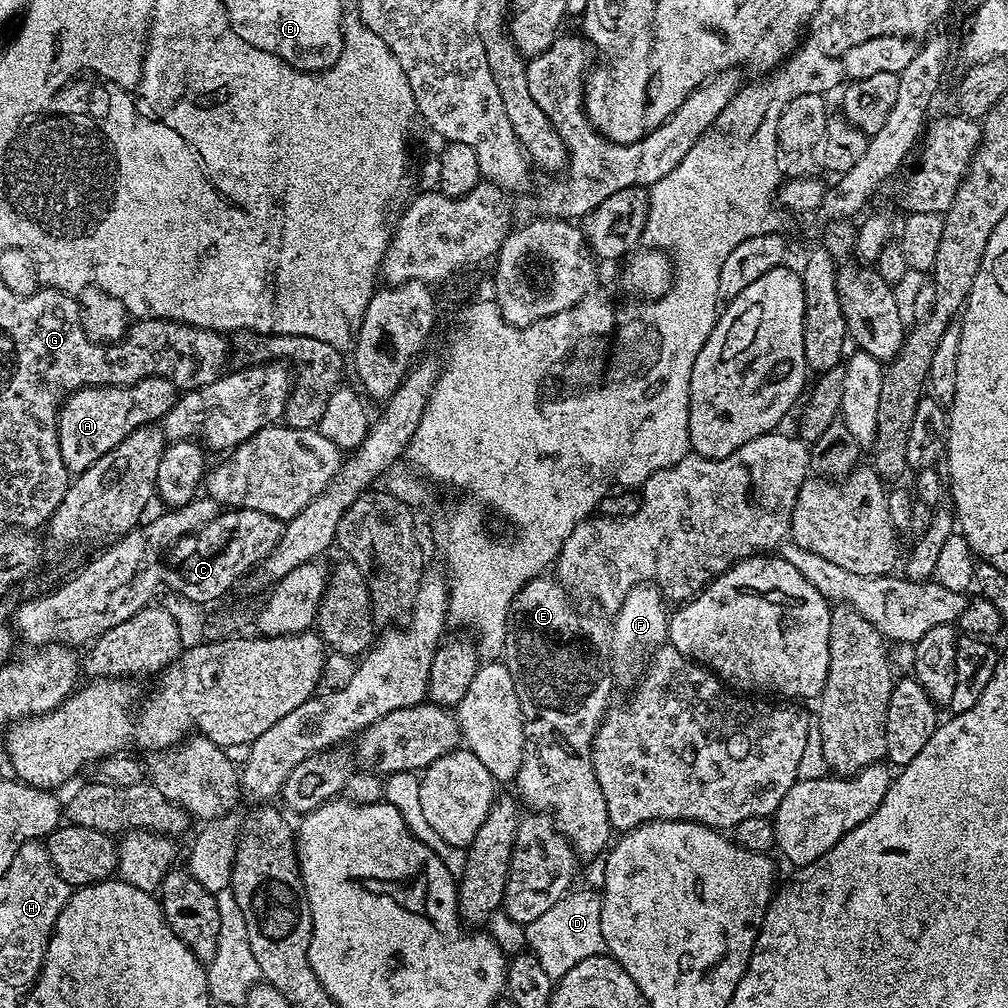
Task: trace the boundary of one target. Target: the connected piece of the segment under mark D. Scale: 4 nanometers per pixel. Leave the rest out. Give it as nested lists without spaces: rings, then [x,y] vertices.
[[[589,888],[576,891],[571,891],[524,928],[527,942],[525,945],[553,980],[565,976],[583,959],[603,955],[606,950],[601,924],[603,895]]]

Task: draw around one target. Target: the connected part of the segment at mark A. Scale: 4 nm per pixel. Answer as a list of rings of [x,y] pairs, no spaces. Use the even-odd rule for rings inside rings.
[[[151,376],[137,384],[127,384],[124,388],[101,386],[73,392],[60,407],[58,442],[62,450],[62,462],[68,467],[69,473],[85,472],[134,430],[163,421],[177,399],[177,388],[164,376]]]

